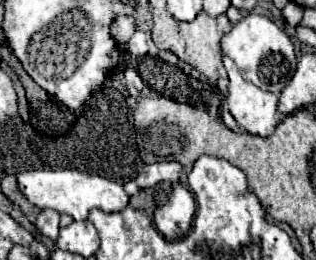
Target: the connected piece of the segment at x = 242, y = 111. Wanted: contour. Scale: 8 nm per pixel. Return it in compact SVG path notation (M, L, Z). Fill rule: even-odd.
M224 55L222 63L230 77L226 107L232 113L232 117L250 135L260 135L260 137L272 135L278 125L278 117L276 117L278 95L270 91L262 91L250 81L246 81L230 57Z

